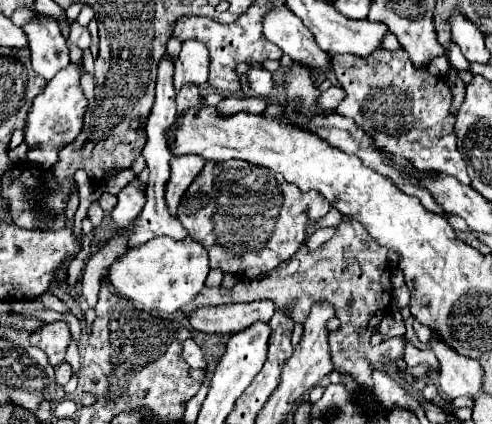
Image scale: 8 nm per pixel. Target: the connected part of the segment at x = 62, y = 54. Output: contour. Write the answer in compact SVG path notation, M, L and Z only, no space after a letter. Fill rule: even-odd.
M53 20L45 22L31 22L23 26L29 38L31 62L35 74L51 80L59 70L67 68L69 62L69 48L61 34L61 28Z

